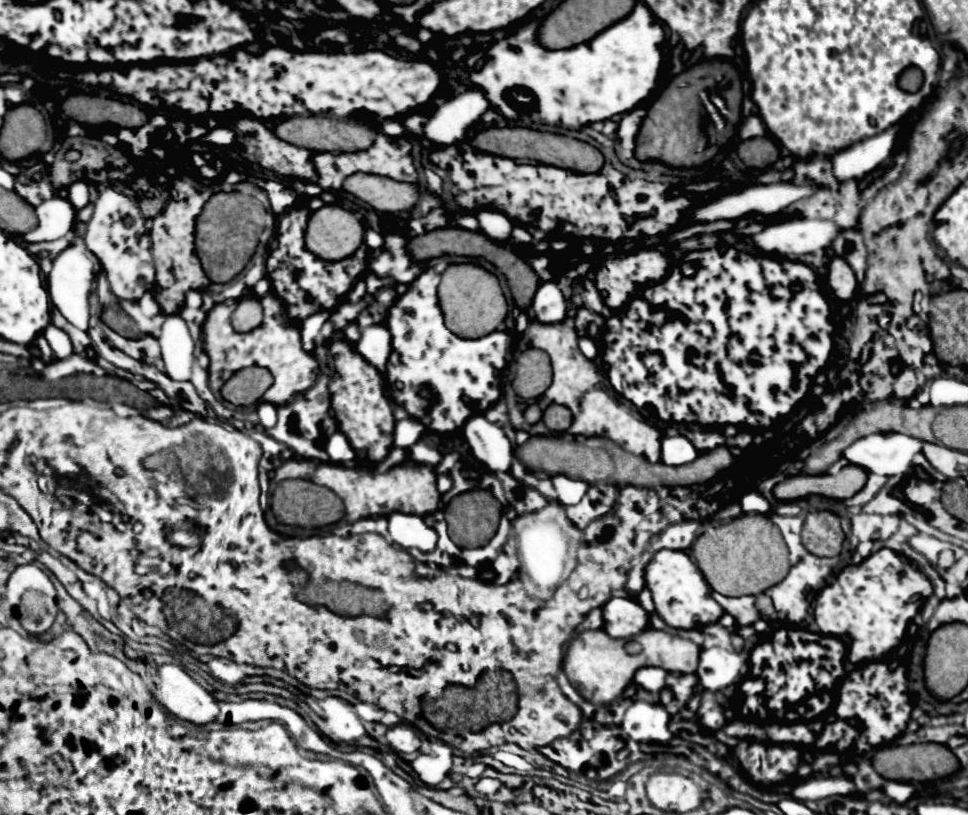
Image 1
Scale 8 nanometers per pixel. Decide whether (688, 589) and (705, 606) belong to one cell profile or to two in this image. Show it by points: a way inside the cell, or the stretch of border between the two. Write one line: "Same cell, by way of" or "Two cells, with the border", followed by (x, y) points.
Same cell, by way of (696, 600)

